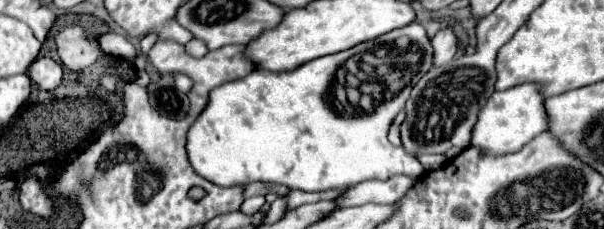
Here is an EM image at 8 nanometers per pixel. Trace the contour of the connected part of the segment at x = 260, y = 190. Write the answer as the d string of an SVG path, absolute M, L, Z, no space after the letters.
M251 183L249 187L245 187L245 197L251 197L251 195L267 195L269 191L277 191L273 185L269 183Z

